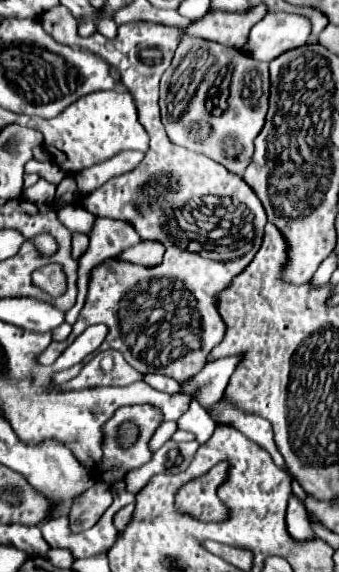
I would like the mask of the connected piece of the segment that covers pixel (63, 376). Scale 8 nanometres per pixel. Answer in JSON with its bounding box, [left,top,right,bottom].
[53,361,83,385]

